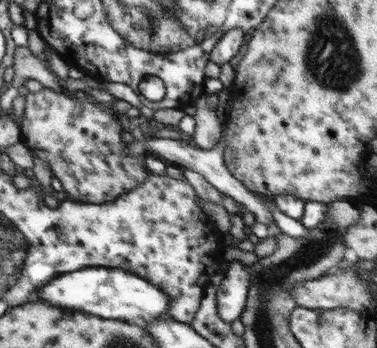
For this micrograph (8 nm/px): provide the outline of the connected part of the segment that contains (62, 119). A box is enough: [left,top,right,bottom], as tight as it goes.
[19,87,148,204]

